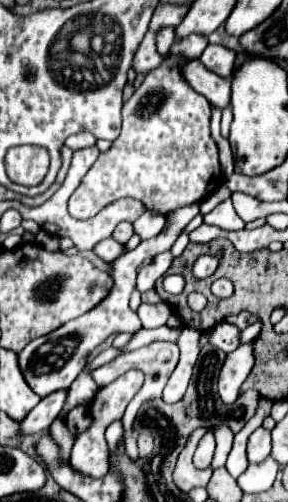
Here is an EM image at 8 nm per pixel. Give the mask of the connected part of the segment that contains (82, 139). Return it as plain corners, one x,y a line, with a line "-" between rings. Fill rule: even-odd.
79,132
79,134
73,134
65,140
65,146
69,146
73,152
75,150
81,150
81,148
89,148
89,146
95,146
95,138
93,134
89,132

